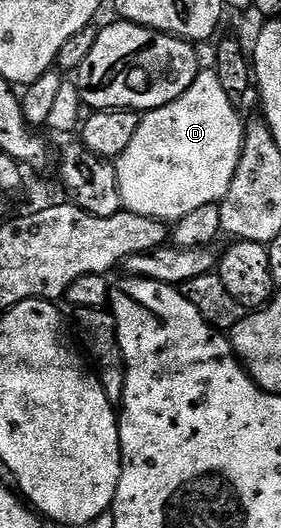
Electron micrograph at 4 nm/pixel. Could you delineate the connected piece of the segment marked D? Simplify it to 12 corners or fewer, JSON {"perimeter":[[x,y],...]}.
{"perimeter":[[215,71],[144,112],[122,208],[178,221],[231,188],[245,123]]}

